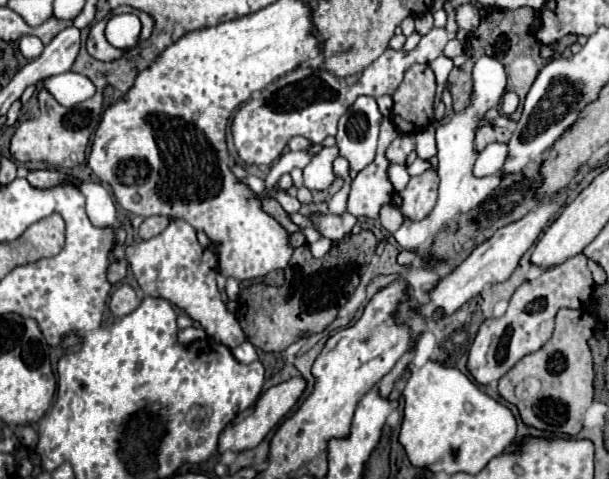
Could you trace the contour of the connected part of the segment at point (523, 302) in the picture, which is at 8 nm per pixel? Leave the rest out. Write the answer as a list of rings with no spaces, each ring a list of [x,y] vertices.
[[[583,254],[569,258],[561,266],[543,272],[537,280],[521,284],[509,300],[509,308],[501,318],[485,320],[469,348],[467,370],[475,382],[489,386],[511,370],[523,356],[537,352],[553,334],[555,314],[559,308],[583,308],[593,294],[593,278]]]

